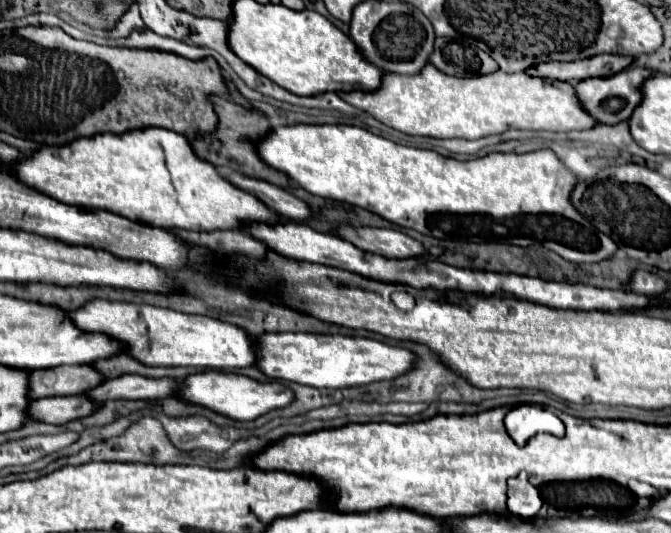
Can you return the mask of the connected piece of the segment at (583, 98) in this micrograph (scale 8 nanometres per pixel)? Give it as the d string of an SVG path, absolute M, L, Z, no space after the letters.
M631 66L627 70L621 70L619 74L609 76L609 78L587 78L585 82L577 82L575 92L577 92L581 106L585 108L585 112L591 118L595 118L595 122L619 124L619 122L625 122L629 118L629 114L633 114L637 102L641 100L641 82L645 78L649 78L649 74L651 72L645 68Z

